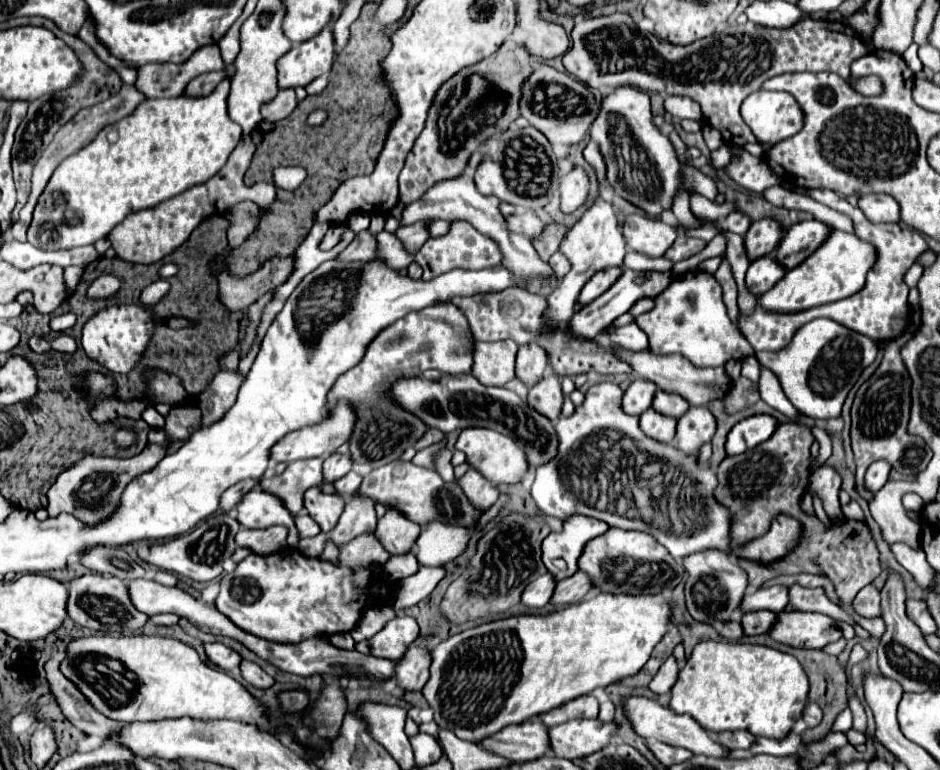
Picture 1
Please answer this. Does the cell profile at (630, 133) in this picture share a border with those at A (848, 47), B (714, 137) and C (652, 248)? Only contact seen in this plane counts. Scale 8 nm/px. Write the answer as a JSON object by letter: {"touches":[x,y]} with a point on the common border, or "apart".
{"A":{"touches":[628,84]},"B":"apart","C":{"touches":[651,216]}}

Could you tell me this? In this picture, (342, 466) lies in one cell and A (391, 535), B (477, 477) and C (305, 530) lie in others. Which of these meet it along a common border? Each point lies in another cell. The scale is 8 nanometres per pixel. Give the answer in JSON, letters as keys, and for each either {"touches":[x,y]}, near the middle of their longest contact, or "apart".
{"A":"apart","B":"apart","C":"apart"}

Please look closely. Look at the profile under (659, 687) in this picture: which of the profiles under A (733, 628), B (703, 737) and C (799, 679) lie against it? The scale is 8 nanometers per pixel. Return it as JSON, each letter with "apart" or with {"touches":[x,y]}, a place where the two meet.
{"A":"apart","B":{"touches":[661,705]},"C":{"touches":[672,687]}}

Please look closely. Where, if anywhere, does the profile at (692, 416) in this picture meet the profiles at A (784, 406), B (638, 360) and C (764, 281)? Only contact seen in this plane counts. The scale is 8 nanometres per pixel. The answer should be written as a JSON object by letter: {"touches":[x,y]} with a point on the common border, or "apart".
{"A":"apart","B":{"touches":[700,405]},"C":"apart"}

